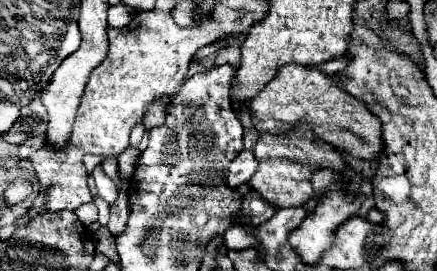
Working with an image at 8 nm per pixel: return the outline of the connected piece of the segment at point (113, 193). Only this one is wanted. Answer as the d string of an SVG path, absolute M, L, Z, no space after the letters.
M97 166L93 170L93 178L95 178L95 184L97 184L97 196L103 198L109 206L113 206L115 200L117 200L117 196L119 196L117 186L113 184L113 180L105 176L105 172L101 170L101 166Z

